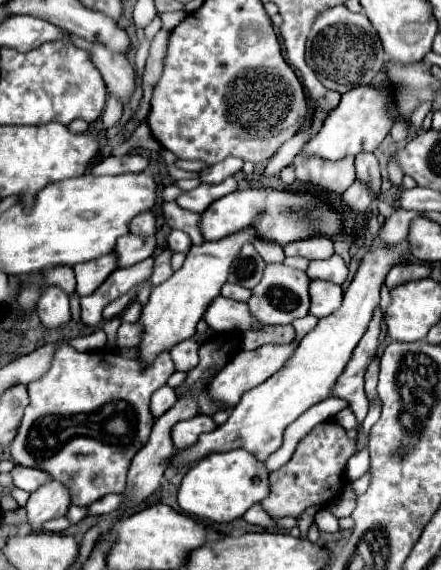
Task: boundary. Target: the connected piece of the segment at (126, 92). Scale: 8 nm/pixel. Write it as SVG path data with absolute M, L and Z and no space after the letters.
M70 36L70 42L90 54L94 66L102 72L108 92L118 96L120 104L126 106L134 92L134 78L136 78L134 68L126 60L126 56L112 54L112 50L108 50L108 46L100 46L100 42L88 42L88 40L76 38L76 36Z

